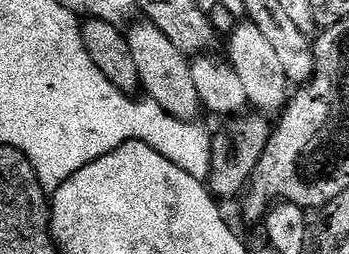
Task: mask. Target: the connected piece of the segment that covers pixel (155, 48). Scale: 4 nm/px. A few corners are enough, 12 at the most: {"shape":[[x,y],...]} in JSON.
{"shape":[[139,20],[125,35],[142,93],[195,122],[201,105],[188,55]]}

